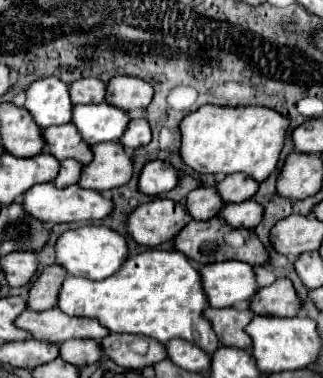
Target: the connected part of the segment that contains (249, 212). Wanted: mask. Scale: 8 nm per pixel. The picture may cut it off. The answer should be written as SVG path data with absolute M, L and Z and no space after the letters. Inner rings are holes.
M254 198L244 200L240 204L226 204L226 208L220 210L220 214L230 226L234 228L256 228L264 216L264 208L256 204Z

